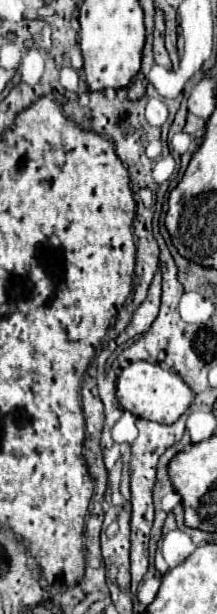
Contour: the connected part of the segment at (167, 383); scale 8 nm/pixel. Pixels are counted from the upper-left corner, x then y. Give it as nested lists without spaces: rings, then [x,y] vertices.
[[[133,362],[117,378],[117,400],[125,410],[139,418],[153,420],[159,424],[173,424],[193,404],[195,392],[177,372],[163,370],[159,364],[151,362]]]

